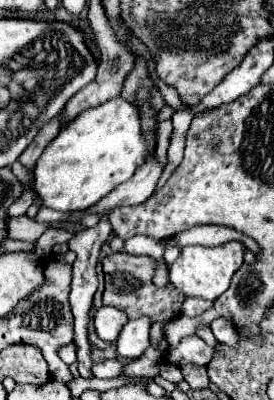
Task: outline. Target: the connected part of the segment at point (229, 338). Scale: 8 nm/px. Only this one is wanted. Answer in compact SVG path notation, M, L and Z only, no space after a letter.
M215 319L211 323L213 335L217 337L217 341L225 343L225 345L235 345L237 343L237 331L233 329L233 323L227 319Z

